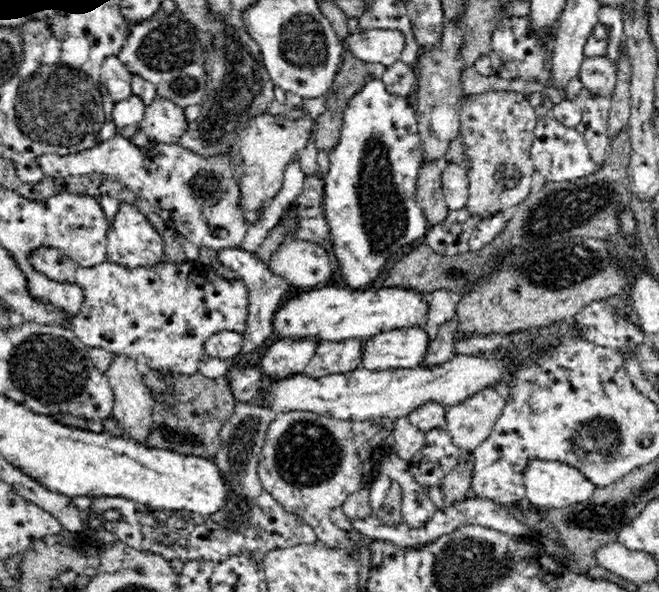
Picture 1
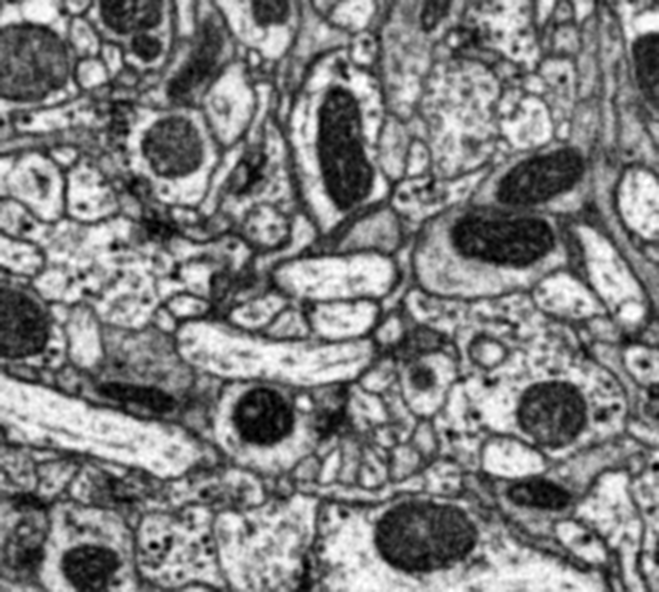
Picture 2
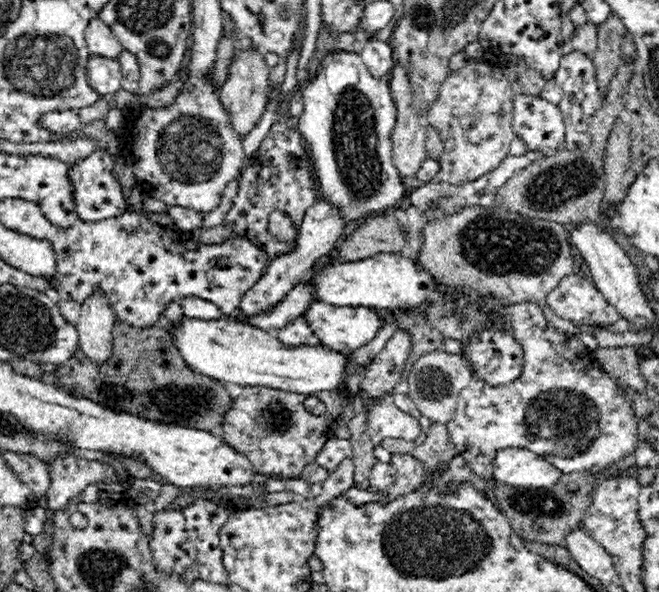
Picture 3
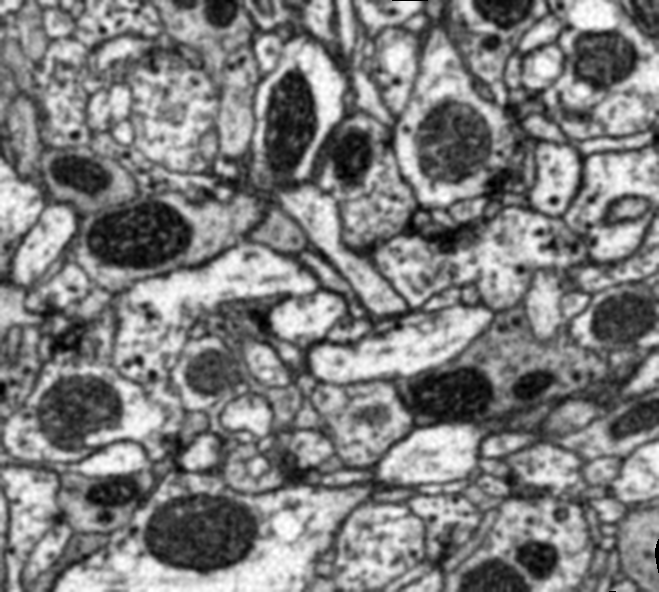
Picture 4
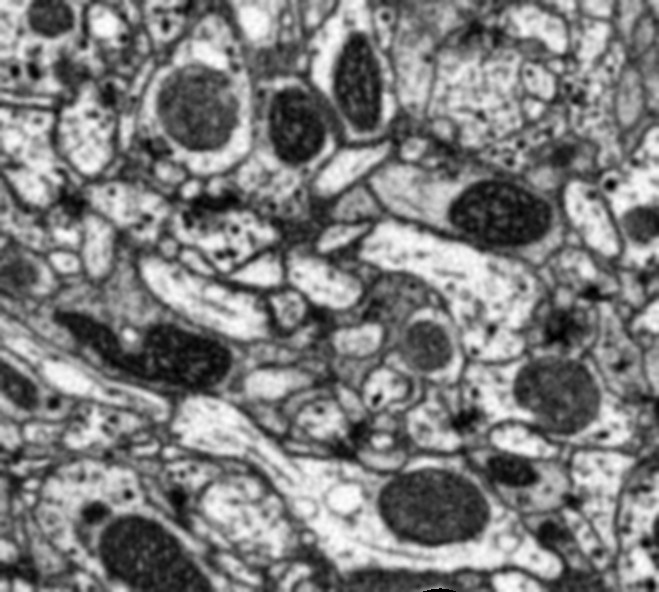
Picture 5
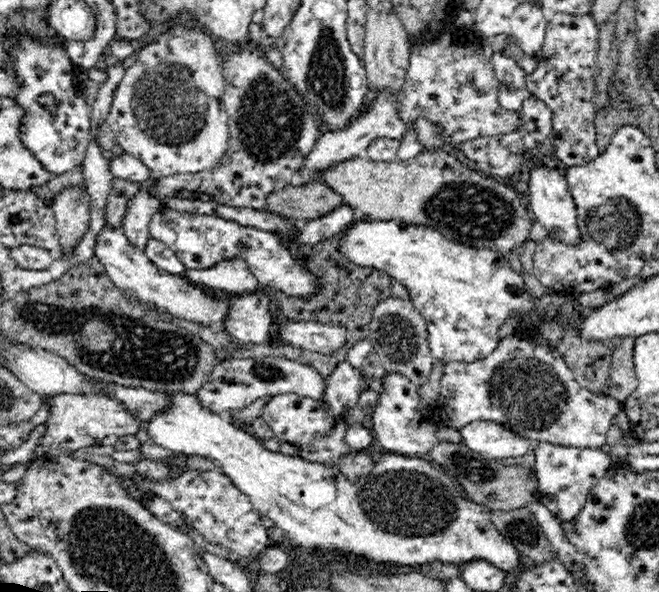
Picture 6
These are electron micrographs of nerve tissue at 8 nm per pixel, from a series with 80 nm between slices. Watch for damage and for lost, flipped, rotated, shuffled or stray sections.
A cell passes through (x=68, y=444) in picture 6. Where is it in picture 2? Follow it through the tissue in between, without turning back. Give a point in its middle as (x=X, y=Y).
(x=55, y=476)

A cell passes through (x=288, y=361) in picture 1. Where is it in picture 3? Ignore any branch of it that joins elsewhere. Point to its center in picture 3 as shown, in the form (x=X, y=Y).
(x=293, y=305)

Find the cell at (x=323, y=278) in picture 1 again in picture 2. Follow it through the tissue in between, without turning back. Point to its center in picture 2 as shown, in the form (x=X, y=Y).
(x=265, y=229)

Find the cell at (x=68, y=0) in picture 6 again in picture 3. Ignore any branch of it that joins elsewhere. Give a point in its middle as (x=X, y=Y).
(x=104, y=74)

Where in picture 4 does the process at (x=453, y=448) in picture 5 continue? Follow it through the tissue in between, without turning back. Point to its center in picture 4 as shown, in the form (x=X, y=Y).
(x=204, y=453)

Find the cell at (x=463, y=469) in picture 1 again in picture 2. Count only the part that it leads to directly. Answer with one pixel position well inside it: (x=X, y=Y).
(x=404, y=460)

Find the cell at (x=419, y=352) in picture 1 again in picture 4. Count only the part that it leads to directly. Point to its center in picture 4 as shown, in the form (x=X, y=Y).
(x=301, y=320)

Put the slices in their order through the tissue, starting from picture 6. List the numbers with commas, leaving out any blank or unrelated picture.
6, 5, 4, 3, 2, 1

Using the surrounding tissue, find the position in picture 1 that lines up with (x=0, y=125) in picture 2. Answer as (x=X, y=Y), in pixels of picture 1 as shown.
(x=36, y=170)

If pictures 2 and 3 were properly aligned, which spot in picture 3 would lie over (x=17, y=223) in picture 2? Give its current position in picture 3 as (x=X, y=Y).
(x=30, y=223)

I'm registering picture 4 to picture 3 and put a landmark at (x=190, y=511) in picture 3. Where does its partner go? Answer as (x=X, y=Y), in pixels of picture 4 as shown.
(x=450, y=504)

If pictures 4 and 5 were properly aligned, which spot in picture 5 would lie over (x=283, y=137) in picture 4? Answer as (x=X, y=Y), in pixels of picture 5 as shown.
(x=366, y=110)

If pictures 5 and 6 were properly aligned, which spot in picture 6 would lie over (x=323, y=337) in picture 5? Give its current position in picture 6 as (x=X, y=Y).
(x=294, y=334)

